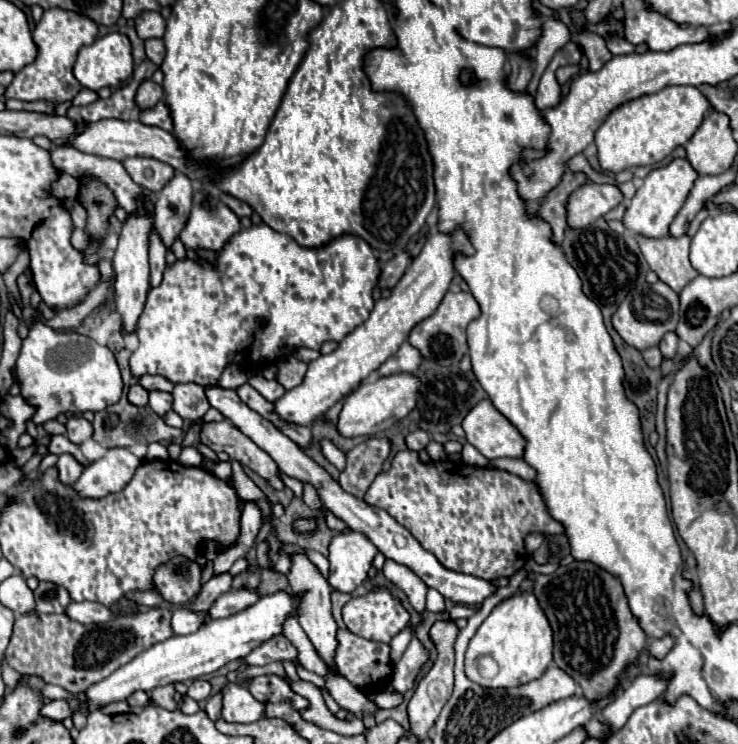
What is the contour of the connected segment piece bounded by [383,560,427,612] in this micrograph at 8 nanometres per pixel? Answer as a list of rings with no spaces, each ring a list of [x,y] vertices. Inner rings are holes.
[[[387,560],[385,562],[385,568],[383,568],[385,576],[397,584],[407,596],[409,596],[409,602],[413,604],[413,608],[417,612],[421,612],[425,608],[425,594],[427,594],[427,586],[423,580],[417,578],[417,574],[413,574],[409,568],[393,562],[393,560]]]

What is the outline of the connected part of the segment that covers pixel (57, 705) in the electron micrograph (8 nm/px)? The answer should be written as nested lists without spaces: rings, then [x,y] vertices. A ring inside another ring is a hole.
[[[51,700],[47,704],[41,706],[39,714],[47,720],[53,720],[53,722],[63,722],[65,718],[71,718],[73,716],[73,710],[69,706],[67,700]]]

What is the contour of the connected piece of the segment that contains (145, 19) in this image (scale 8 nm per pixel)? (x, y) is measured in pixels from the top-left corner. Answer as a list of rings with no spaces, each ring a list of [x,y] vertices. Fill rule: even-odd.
[[[143,12],[141,16],[137,16],[135,20],[135,28],[141,40],[149,40],[149,38],[163,38],[165,32],[165,20],[161,18],[159,12]]]

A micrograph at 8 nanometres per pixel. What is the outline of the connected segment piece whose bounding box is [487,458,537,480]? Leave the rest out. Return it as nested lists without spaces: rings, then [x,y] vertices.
[[[495,458],[487,464],[487,468],[497,468],[497,470],[507,470],[523,480],[535,480],[537,476],[537,470],[531,468],[525,460],[521,458]]]

